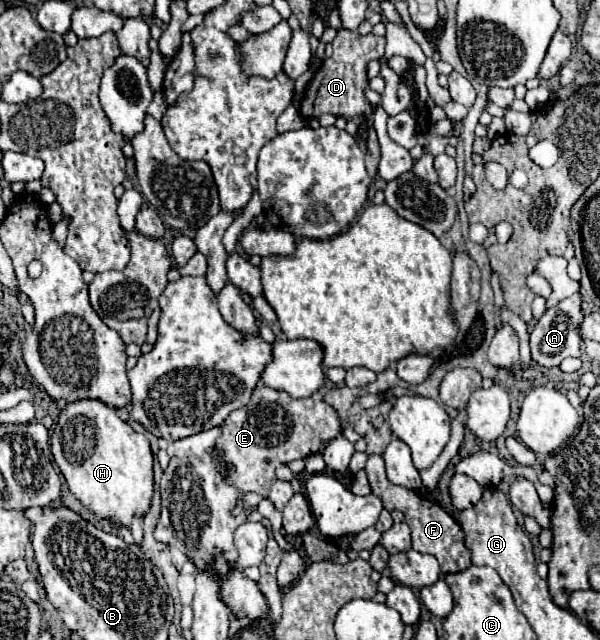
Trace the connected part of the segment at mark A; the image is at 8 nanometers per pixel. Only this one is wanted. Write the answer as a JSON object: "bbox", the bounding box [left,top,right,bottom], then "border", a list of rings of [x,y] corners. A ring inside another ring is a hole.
{"bbox":[531,292,583,368],"border":[[[579,292],[557,302],[555,306],[547,308],[531,332],[531,356],[533,356],[533,360],[543,368],[555,368],[561,364],[561,360],[565,360],[569,356],[573,356],[573,358],[581,356],[581,338],[577,334],[579,322],[583,322],[581,294]]]}

